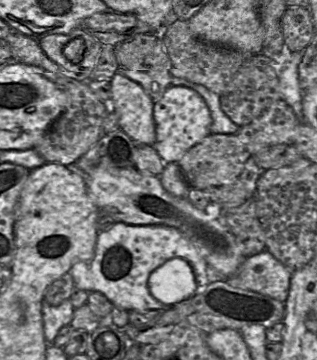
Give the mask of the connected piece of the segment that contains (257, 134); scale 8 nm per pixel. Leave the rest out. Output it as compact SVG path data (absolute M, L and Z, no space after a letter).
M283 99L276 100L265 112L235 133L210 133L188 149L178 160L184 178L191 187L205 190L234 182L249 157L263 148L277 144L293 144L293 129L300 123L292 107Z

